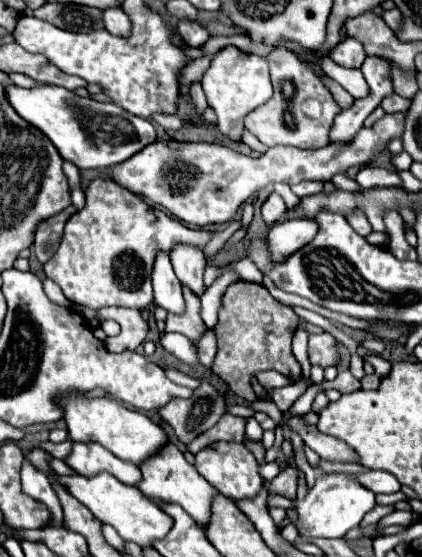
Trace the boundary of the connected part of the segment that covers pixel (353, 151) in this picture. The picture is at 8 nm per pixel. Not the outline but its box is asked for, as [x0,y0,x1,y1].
[102,112,406,228]

